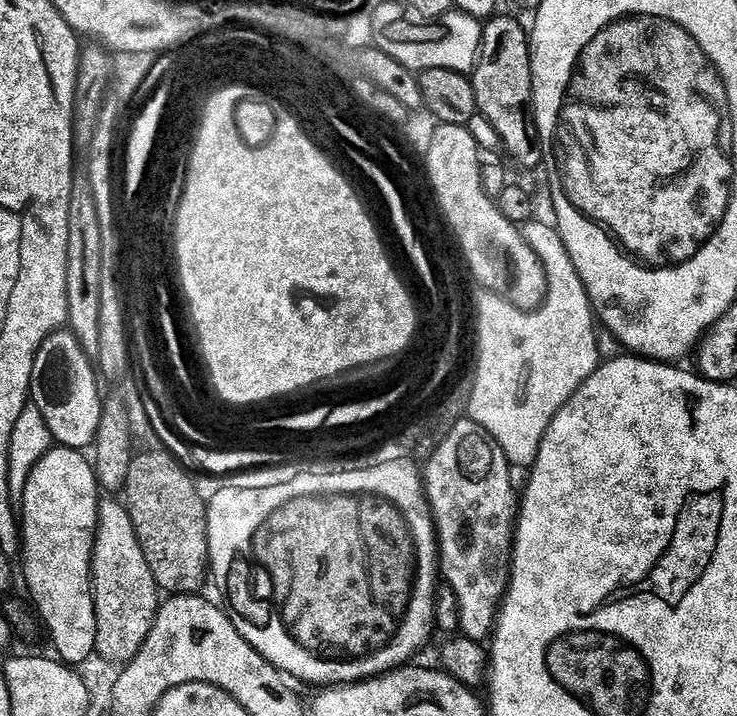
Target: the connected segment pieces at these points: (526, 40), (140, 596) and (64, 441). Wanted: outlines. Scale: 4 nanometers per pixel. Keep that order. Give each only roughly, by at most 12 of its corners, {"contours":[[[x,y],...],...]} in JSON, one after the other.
{"contours":[[[489,17],[471,75],[477,111],[513,160],[544,161],[531,41]],[[100,501],[96,652],[126,665],[162,592],[128,509]],[[71,330],[34,358],[30,400],[57,445],[95,445],[97,369]]]}

